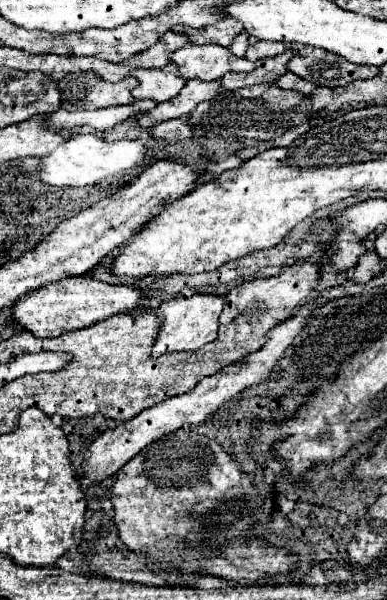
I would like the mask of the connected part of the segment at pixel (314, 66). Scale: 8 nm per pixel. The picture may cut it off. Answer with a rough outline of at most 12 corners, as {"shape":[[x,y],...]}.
{"shape":[[292,45],[288,71],[318,87],[342,87],[350,61]]}

